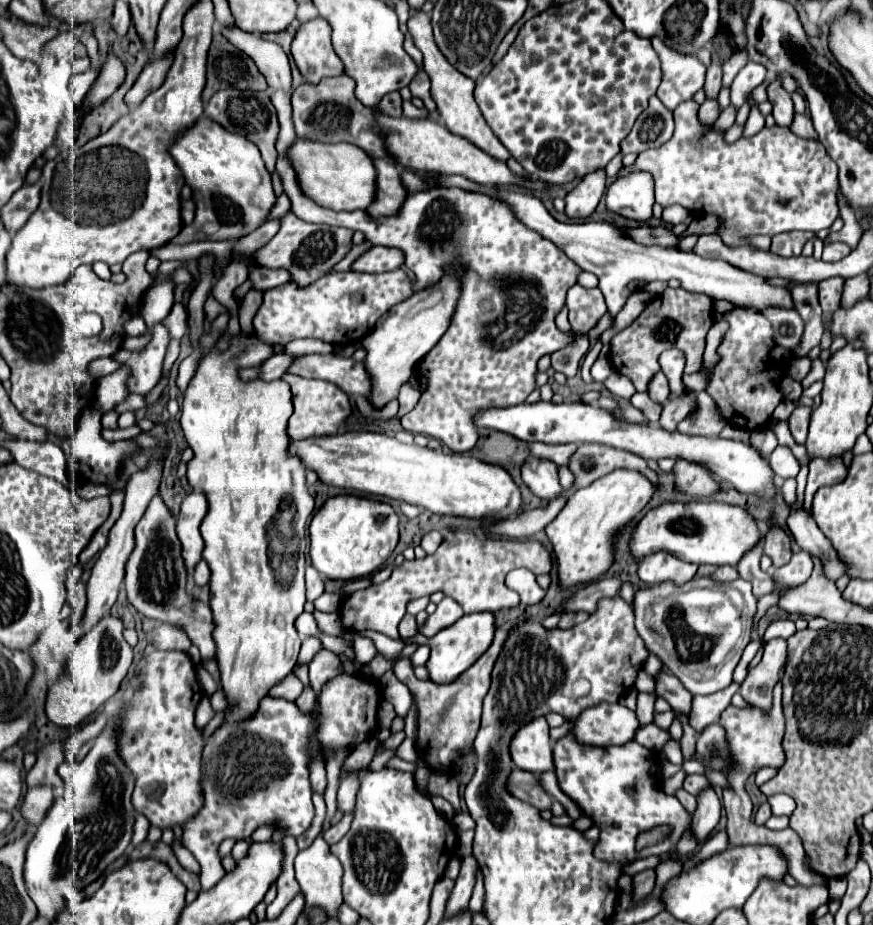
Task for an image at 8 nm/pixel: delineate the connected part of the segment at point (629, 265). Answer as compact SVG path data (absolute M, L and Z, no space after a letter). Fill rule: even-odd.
M497 186L497 194L493 194L495 200L507 204L515 218L527 226L529 230L537 232L539 236L551 240L557 248L561 248L573 262L577 262L583 270L593 272L599 278L599 288L605 294L609 314L615 318L617 312L623 308L623 304L629 298L629 288L627 284L631 280L671 280L677 278L681 280L681 286L689 292L699 292L707 294L709 298L717 300L729 300L739 306L753 306L763 310L765 306L793 306L791 292L785 288L775 288L767 284L765 278L757 278L745 270L737 270L735 266L729 266L727 262L721 260L711 260L711 258L701 258L693 252L683 252L683 250L673 250L673 248L661 248L661 246L643 246L637 244L629 238L625 238L613 224L607 222L581 222L581 224L571 224L571 222L557 222L543 202L535 198L533 194L525 192L513 192Z

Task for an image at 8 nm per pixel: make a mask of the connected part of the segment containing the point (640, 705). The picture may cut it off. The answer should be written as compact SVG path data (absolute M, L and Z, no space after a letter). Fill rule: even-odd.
M639 694L635 714L637 714L641 726L653 722L653 704L655 704L655 696L651 696L651 694Z

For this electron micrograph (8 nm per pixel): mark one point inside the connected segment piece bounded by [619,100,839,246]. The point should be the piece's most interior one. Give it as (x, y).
(773, 182)

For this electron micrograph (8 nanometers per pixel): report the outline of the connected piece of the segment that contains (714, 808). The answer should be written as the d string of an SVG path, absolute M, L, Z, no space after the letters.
M713 788L703 790L703 794L697 796L697 808L693 812L693 822L689 828L697 844L703 844L709 838L709 834L719 822L719 812L721 812L721 802L715 790Z

